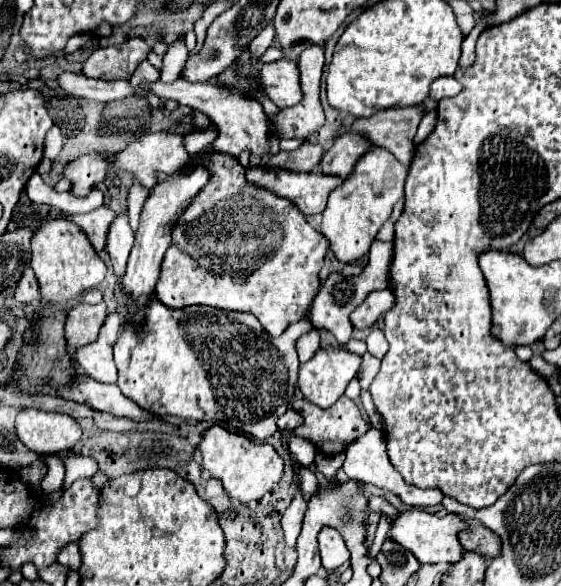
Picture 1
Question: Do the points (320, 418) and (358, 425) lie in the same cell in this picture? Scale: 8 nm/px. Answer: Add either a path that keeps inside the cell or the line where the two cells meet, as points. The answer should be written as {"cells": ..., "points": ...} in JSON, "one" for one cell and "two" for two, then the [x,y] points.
{"cells":"one","points":[[349,422]]}

